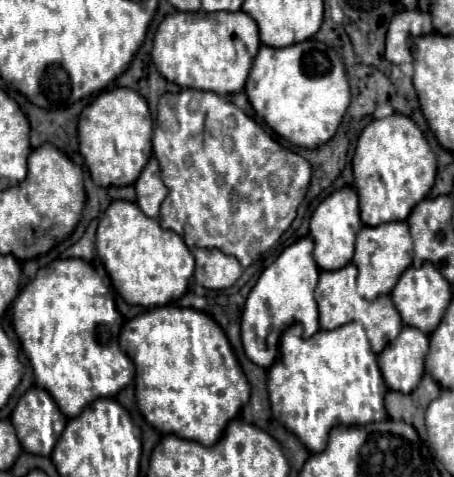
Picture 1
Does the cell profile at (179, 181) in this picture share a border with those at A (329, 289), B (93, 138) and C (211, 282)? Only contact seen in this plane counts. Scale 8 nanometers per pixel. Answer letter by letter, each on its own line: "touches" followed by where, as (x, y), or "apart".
A: apart
B: touches (151, 141)
C: touches (223, 252)

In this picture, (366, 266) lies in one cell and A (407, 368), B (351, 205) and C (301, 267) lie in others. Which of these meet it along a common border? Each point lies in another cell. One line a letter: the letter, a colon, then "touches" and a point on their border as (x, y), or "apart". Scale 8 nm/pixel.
A: apart
B: touches (354, 243)
C: apart

